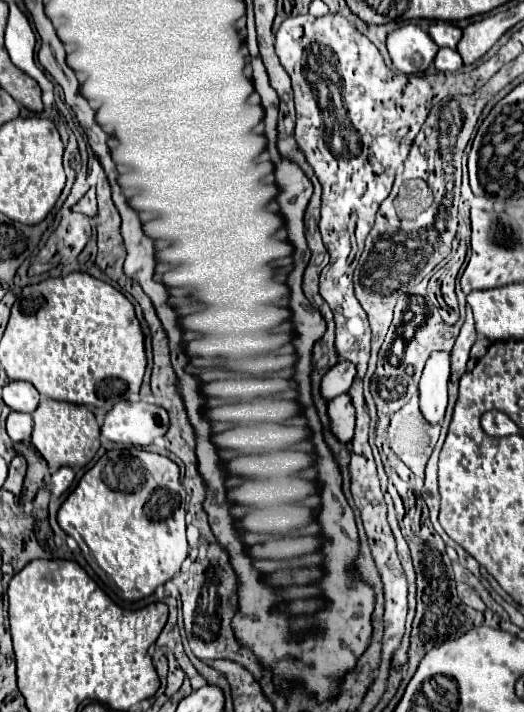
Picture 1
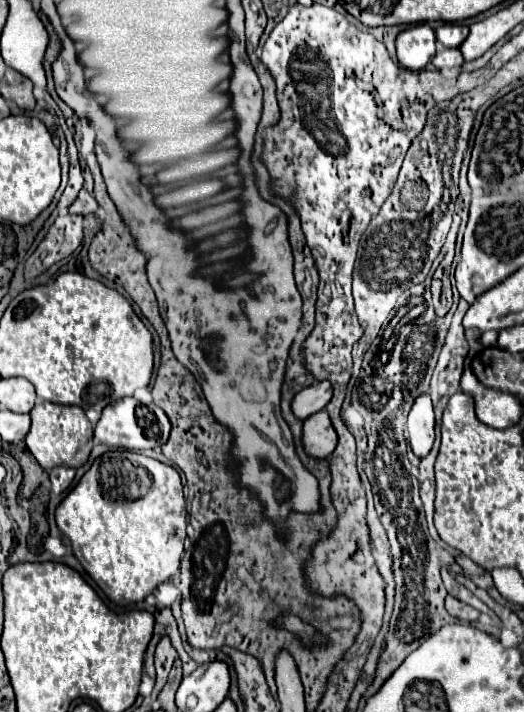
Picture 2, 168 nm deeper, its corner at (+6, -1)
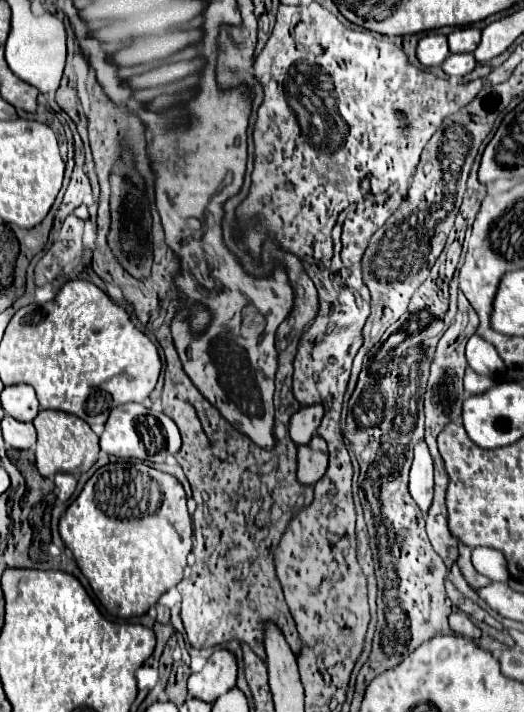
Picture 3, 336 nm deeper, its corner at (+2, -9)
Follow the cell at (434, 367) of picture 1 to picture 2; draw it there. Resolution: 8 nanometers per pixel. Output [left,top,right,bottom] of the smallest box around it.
[407,395,435,459]

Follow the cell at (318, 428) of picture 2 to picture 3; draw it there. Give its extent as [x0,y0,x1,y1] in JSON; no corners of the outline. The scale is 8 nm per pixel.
[297,435,329,485]

